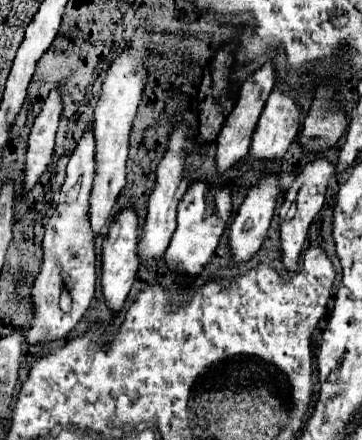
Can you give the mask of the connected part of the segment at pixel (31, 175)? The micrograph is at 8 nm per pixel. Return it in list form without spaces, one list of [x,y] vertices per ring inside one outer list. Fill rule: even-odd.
[[[60,89],[50,91],[48,99],[42,105],[40,115],[34,121],[34,127],[28,137],[28,155],[26,155],[26,177],[24,189],[30,191],[40,175],[46,171],[52,151],[54,151],[54,137],[58,129],[58,121],[62,115],[62,93]]]

